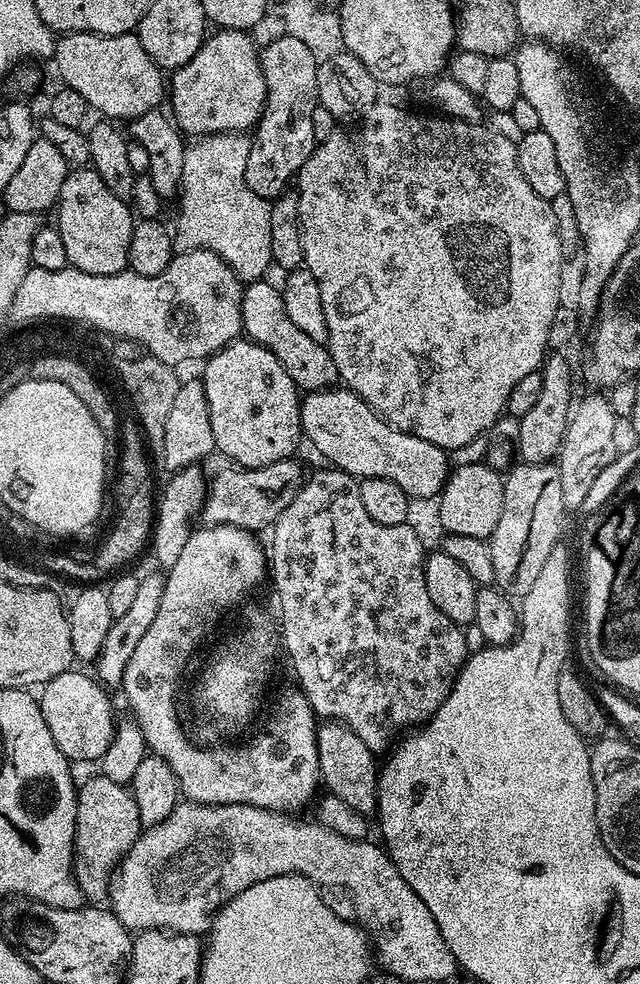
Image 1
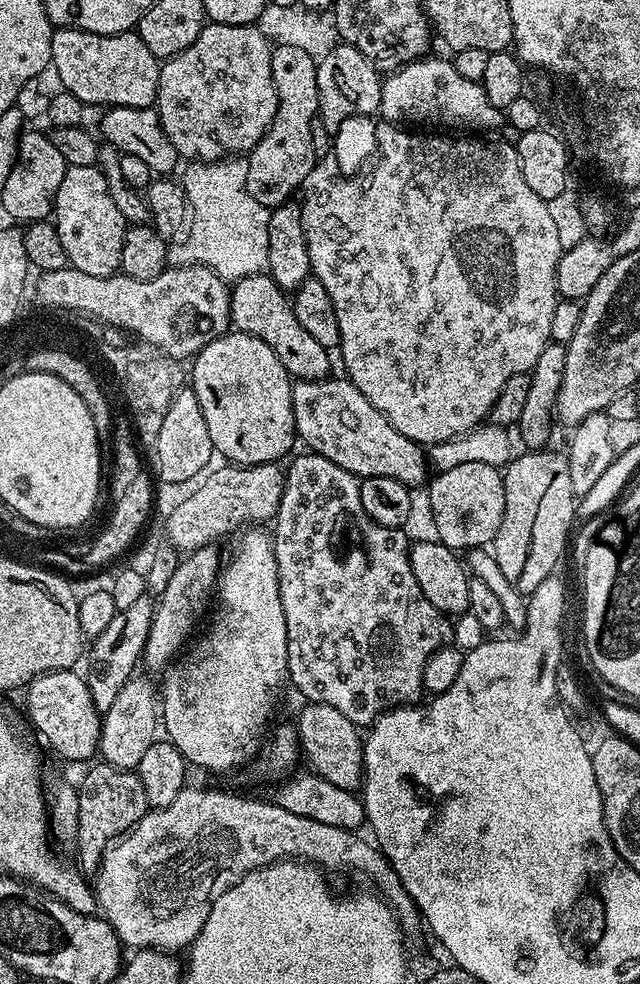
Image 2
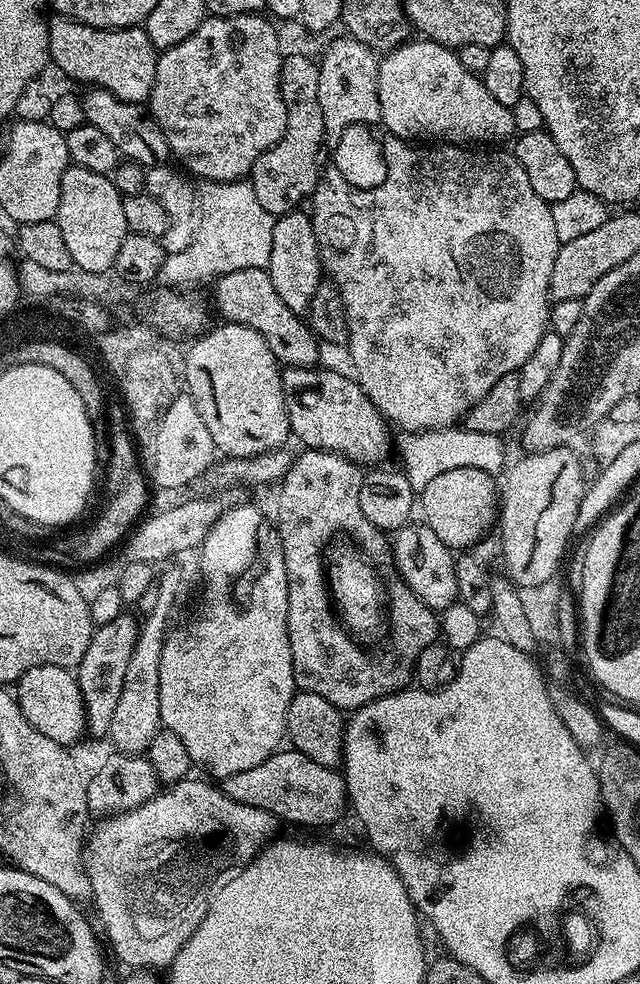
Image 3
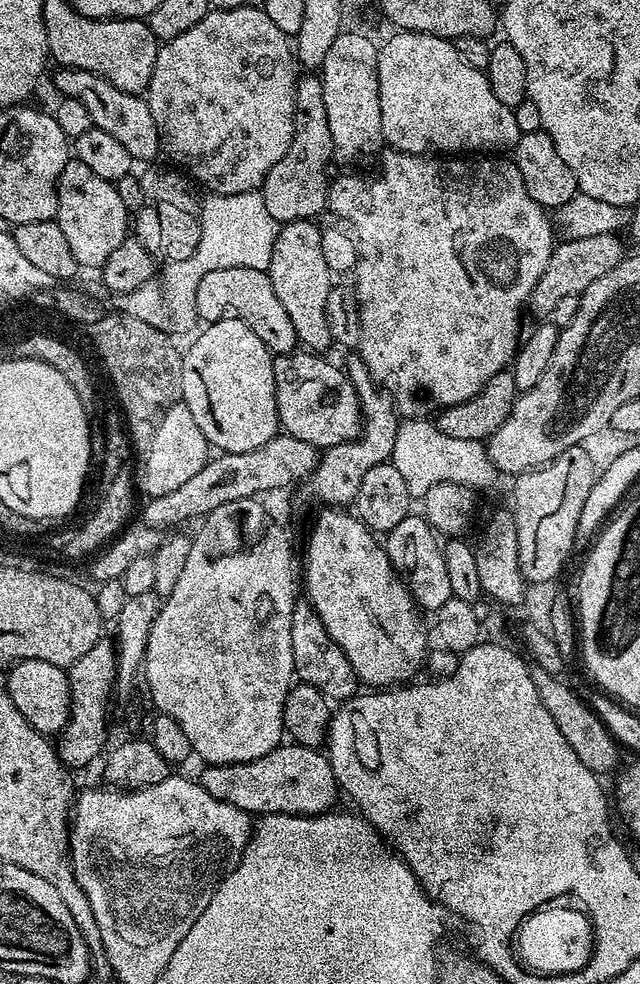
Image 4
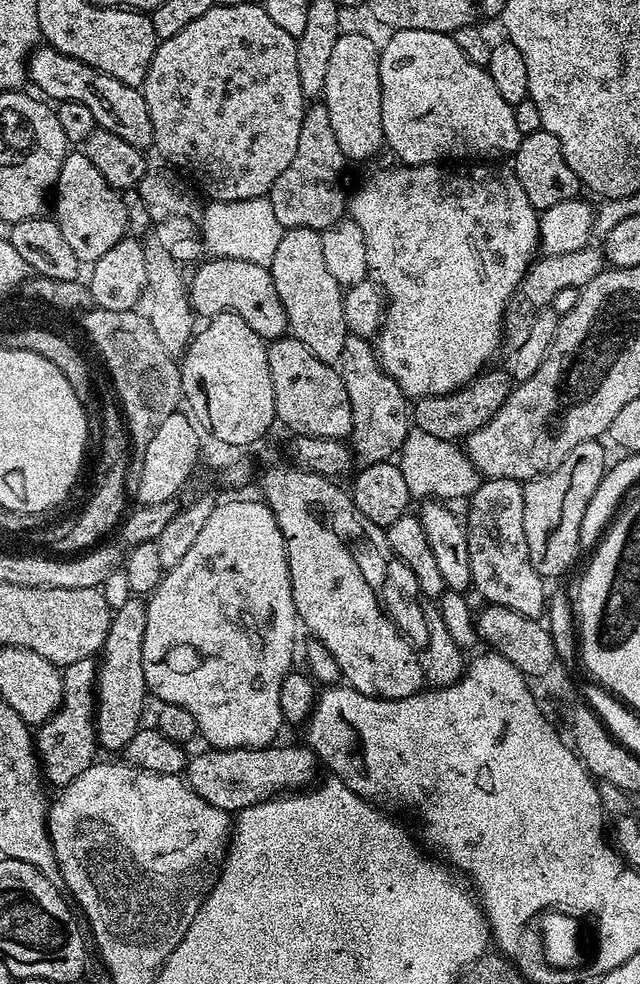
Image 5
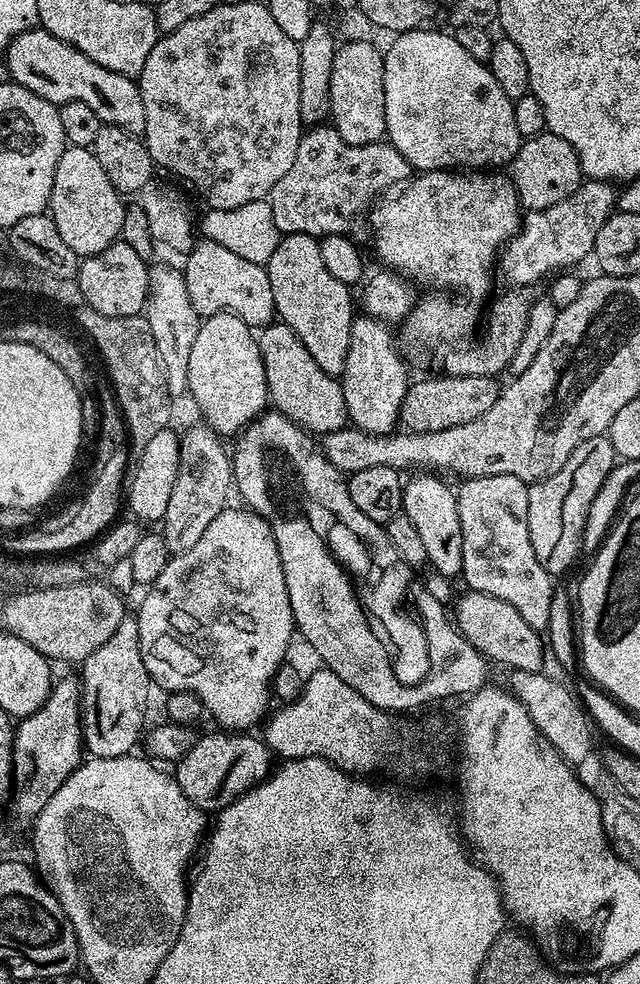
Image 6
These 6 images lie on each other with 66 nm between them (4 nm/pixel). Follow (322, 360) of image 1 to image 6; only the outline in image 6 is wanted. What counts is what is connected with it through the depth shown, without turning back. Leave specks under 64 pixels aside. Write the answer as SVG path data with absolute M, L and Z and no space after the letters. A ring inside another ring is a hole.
M207 238L196 242L184 261L182 271L186 278L186 291L190 293L190 302L200 317L229 312L242 318L242 322L246 322L253 330L259 330L277 319L274 290L270 290L270 278L265 265L250 262Z

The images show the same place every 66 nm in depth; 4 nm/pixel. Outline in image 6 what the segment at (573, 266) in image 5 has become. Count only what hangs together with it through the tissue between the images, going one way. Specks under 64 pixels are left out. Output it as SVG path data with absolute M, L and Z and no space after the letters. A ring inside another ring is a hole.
M512 286L507 290L509 292L502 293L496 301L493 299L487 305L486 315L482 320L482 331L479 333L479 336L481 335L480 345L464 342L459 346L449 347L445 351L448 353L444 356L443 371L447 375L499 377L500 372L507 373L509 371L514 353L517 352L518 345L522 342L522 334L526 334L526 318L530 314L530 306L538 298L538 292L532 286Z

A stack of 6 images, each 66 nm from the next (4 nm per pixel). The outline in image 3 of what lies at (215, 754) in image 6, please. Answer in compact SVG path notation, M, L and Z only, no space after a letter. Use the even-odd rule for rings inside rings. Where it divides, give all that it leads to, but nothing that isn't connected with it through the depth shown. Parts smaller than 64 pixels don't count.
M279 750L258 766L222 780L224 793L242 806L258 806L277 821L301 824L304 828L324 828L336 824L349 807L348 790L343 775L336 768L319 765L295 750Z

